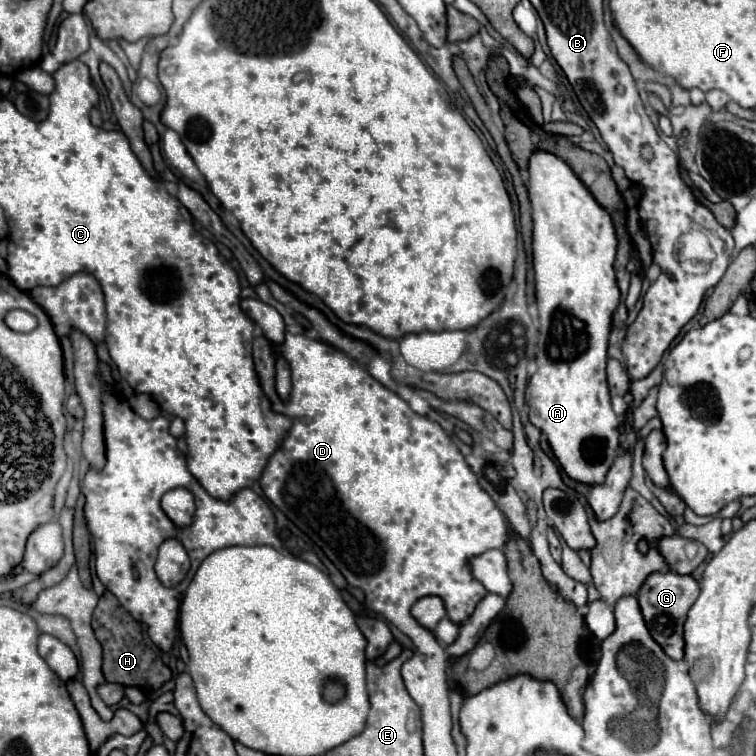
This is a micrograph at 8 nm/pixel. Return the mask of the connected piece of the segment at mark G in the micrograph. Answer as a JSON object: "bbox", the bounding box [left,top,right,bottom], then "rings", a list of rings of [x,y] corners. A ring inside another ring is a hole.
{"bbox":[638,571,700,661],"rings":[[[674,571],[652,573],[644,581],[642,589],[638,591],[638,603],[640,603],[642,615],[644,615],[644,621],[648,625],[648,631],[652,635],[652,639],[674,661],[684,659],[684,621],[686,621],[688,609],[698,599],[698,593],[700,593],[698,581],[694,581],[690,575],[678,575]]]}

